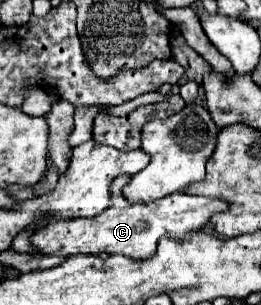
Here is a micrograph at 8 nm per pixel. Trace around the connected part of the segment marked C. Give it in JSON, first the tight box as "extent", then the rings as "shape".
{"extent":[33,176,229,260],"shape":[[[117,176],[111,184],[111,206],[105,212],[93,218],[77,218],[77,220],[55,220],[47,228],[37,230],[33,234],[33,248],[45,256],[73,256],[73,254],[123,254],[127,258],[145,260],[151,258],[157,250],[157,242],[161,236],[183,238],[189,232],[197,232],[205,226],[209,216],[215,212],[225,212],[229,206],[219,198],[207,196],[189,196],[177,192],[173,196],[165,196],[161,200],[153,200],[149,204],[131,204],[123,196],[123,186],[131,176]]]}

